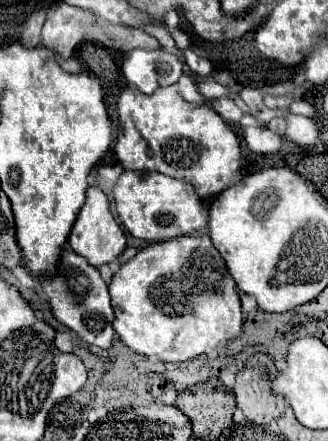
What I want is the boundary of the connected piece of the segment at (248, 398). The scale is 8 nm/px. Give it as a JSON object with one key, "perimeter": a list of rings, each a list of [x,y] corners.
{"perimeter":[[[254,354],[236,374],[236,406],[252,424],[270,424],[286,410],[282,396],[270,396],[270,380],[274,380],[276,372],[270,356]]]}

